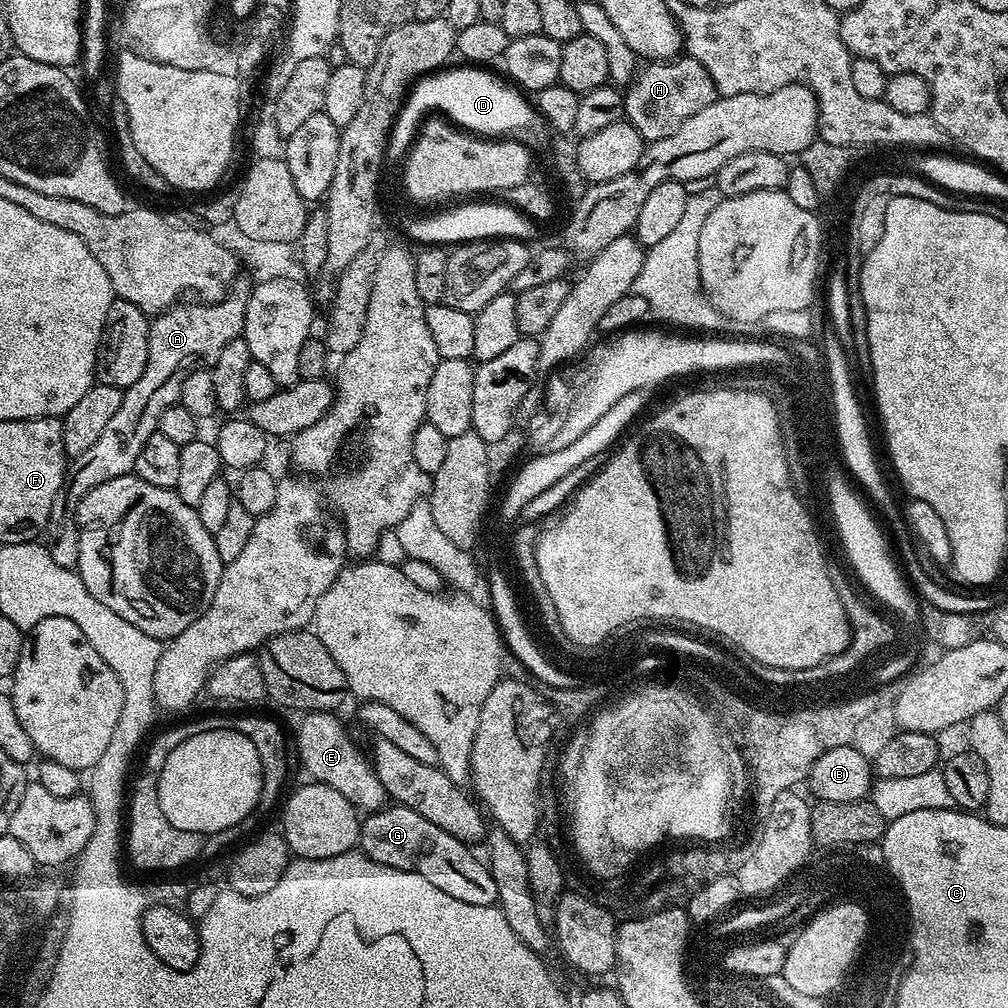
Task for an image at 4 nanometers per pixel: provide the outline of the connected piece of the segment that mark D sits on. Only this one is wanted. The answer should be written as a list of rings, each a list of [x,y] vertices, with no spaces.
[[[464,67],[468,68],[440,70],[417,81],[392,125],[386,153],[389,161],[401,161],[408,154],[423,120],[430,114],[429,110],[442,110],[445,113],[442,114],[455,125],[480,136],[508,136],[531,128],[532,120],[527,116],[528,110],[518,88],[484,71],[487,69]]]

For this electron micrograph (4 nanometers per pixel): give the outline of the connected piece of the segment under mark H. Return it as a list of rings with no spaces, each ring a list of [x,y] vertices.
[[[686,54],[669,61],[651,61],[643,65],[633,77],[631,84],[627,85],[623,97],[625,119],[634,126],[634,130],[638,130],[645,142],[651,142],[674,134],[674,130],[678,130],[678,126],[682,126],[682,122],[686,122],[687,118],[692,118],[706,106],[712,105],[718,98],[718,93],[706,68],[697,59]]]

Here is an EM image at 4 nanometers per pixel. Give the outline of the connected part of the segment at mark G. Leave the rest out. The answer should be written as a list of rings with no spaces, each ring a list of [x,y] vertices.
[[[385,806],[378,812],[367,813],[360,825],[359,851],[382,866],[403,872],[422,874],[430,886],[438,886],[443,893],[473,906],[490,907],[498,901],[498,886],[494,886],[492,871],[487,863],[475,856],[469,845],[454,834],[446,834],[442,826],[426,822],[422,814],[403,806]]]

